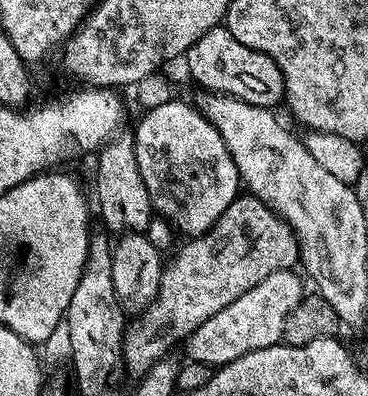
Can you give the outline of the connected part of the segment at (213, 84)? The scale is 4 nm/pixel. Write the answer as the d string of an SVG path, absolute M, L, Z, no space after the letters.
M224 25L199 36L199 40L195 40L195 44L191 44L189 51L183 55L183 62L189 65L190 76L201 85L202 91L226 94L247 104L270 108L284 99L285 77L283 72L279 72L279 64L275 64L271 56L255 52L255 48L247 48L247 44L239 44Z

